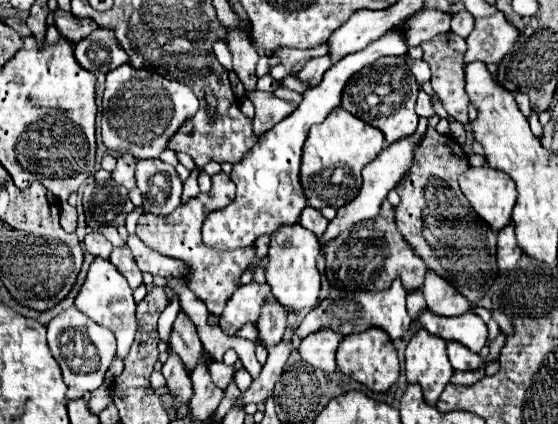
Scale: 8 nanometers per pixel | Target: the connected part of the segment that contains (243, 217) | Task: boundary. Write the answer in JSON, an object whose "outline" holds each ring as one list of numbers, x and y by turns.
{"outline":[[396,26,390,32,386,32,378,42,372,42,360,52,344,56,338,64,334,64,326,72,324,80,304,94,304,100,292,112,292,116,284,118,272,130,262,134,256,146,250,150,250,154,246,154,238,164,232,166,230,178,238,186,236,198,228,208,222,208,206,218,202,228,204,244,214,250,236,250,252,246,254,240,262,234,274,234,282,224,296,224,300,212,308,206,306,194,300,184,300,158,310,126,324,122,330,110,340,104,342,88,346,86,352,74,356,74,364,66,374,64,380,56,402,56,406,54,406,50,408,46,402,38,402,30,400,26]]}

